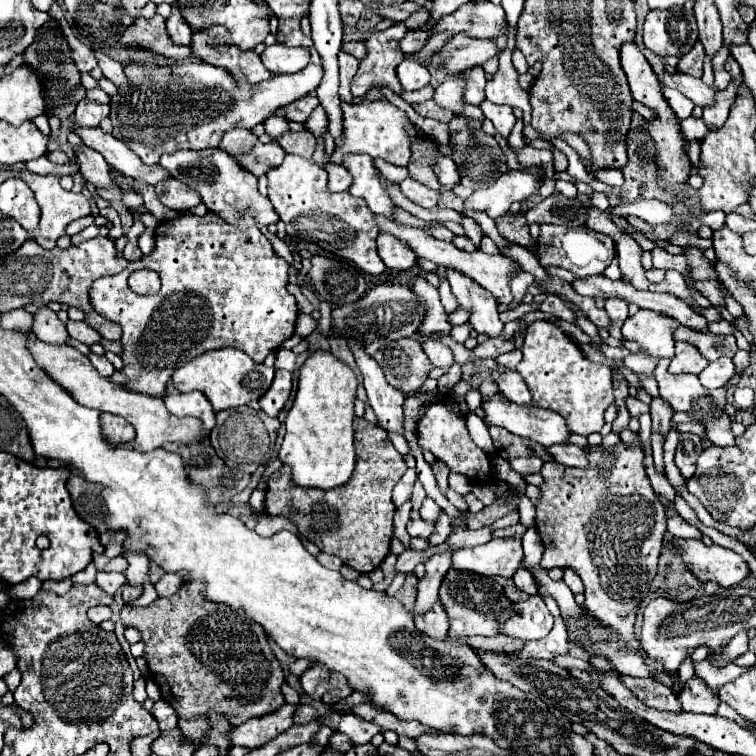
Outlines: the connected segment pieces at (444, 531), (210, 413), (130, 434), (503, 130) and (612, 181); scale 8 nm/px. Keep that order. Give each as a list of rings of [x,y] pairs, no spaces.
[[[440,510],[440,516],[438,516],[438,520],[436,520],[434,534],[430,536],[430,546],[436,546],[436,544],[444,542],[444,540],[446,540],[446,538],[451,534],[451,531],[451,519],[444,510]]]
[[[186,392],[186,394],[168,394],[164,396],[166,408],[176,414],[176,416],[196,416],[204,422],[204,430],[206,434],[214,428],[214,410],[210,406],[210,402],[206,400],[206,396],[202,396],[200,392]]]
[[[102,412],[100,422],[102,422],[102,432],[110,442],[130,442],[136,434],[134,426],[130,426],[130,422],[126,422],[118,414]]]
[[[484,100],[484,102],[480,104],[480,108],[482,108],[484,116],[486,116],[488,120],[492,120],[492,124],[494,124],[496,130],[500,132],[500,136],[502,136],[502,138],[508,138],[508,136],[510,136],[510,130],[514,128],[514,122],[516,122],[516,118],[514,118],[514,114],[512,114],[512,108],[510,108],[510,106],[492,104],[490,100]]]
[[[600,170],[596,174],[596,178],[600,178],[602,182],[610,184],[610,186],[622,186],[622,172],[620,170]]]

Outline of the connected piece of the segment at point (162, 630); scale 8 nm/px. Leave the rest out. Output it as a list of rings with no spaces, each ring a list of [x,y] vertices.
[[[200,582],[184,584],[178,594],[170,598],[158,598],[146,608],[124,606],[120,618],[126,628],[132,626],[142,634],[144,658],[148,662],[150,676],[156,678],[154,682],[162,692],[162,700],[166,700],[176,710],[178,728],[194,744],[202,746],[206,742],[206,732],[210,730],[208,712],[220,712],[232,726],[240,726],[250,718],[260,718],[286,704],[280,692],[280,686],[284,684],[284,674],[262,626],[250,620],[240,610],[204,600]]]

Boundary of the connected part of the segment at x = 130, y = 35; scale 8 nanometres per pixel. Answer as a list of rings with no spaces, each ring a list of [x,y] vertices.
[[[154,16],[150,20],[146,18],[136,18],[126,32],[120,38],[122,46],[140,46],[152,54],[160,54],[166,58],[174,58],[174,60],[184,60],[192,54],[192,50],[188,46],[176,46],[172,44],[172,40],[166,34],[166,26],[164,26],[164,18],[162,16]]]

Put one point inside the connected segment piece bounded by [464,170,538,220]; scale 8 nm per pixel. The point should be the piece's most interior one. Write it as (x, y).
(514, 186)

